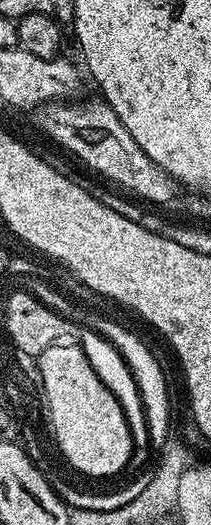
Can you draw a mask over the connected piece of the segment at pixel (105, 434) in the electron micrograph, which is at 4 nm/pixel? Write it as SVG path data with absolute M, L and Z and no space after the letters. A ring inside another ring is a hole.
M62 342L53 344L47 347L47 350L43 350L41 356L36 357L35 360L35 372L39 377L39 384L41 380L41 392L45 395L45 408L49 411L49 428L53 431L53 440L57 443L59 451L65 455L65 460L74 468L77 472L82 472L85 476L113 476L116 472L125 472L129 455L133 452L133 435L129 433L129 423L125 417L125 412L119 406L119 402L115 398L115 394L111 394L111 390L107 385L99 378L99 374L95 374L95 370L91 366L91 362L87 358L87 354L81 348L80 343L77 342Z

